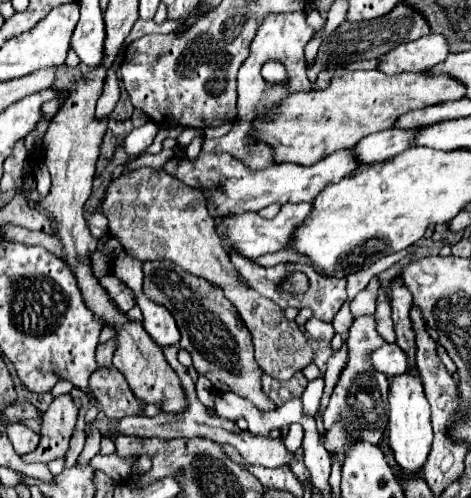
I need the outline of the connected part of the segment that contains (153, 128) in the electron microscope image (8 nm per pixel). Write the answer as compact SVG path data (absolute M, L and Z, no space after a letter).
M148 120L144 126L134 128L134 130L126 136L126 140L124 140L124 150L126 150L130 156L140 156L142 152L148 150L148 146L152 144L156 132L158 132L158 124L154 124L152 120Z

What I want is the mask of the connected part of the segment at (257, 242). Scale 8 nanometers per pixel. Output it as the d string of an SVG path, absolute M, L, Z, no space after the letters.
M308 202L284 204L280 208L278 216L272 218L272 220L264 220L256 212L246 212L244 216L226 218L218 226L218 232L222 236L222 244L224 244L226 250L236 248L246 258L258 258L258 256L264 256L264 254L270 254L270 252L278 252L280 248L290 248L294 244L294 240L296 240L298 226L308 220L310 212L312 212L312 204L308 204Z

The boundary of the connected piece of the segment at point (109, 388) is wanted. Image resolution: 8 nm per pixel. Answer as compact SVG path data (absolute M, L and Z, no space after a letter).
M98 368L88 382L94 398L100 404L100 410L112 418L124 418L132 414L140 414L140 404L134 392L128 388L122 372L116 368Z

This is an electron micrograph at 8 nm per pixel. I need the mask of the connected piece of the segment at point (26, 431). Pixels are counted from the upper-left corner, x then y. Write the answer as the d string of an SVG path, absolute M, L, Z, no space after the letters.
M14 424L12 428L8 428L8 438L10 438L16 454L20 454L20 456L32 452L40 442L40 434L32 432L30 428L24 428L20 424Z

